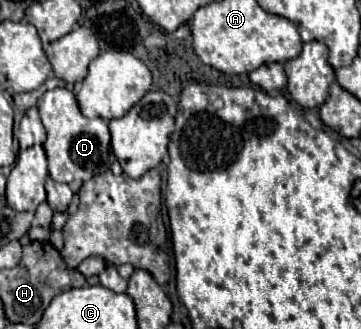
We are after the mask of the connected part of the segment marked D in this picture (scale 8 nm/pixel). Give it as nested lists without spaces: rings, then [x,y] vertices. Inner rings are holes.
[[[54,88],[48,90],[38,100],[38,110],[42,124],[48,132],[48,138],[44,142],[44,150],[48,160],[48,172],[52,180],[56,182],[86,182],[96,174],[102,174],[110,170],[114,164],[114,154],[110,148],[110,130],[108,122],[102,118],[86,118],[80,112],[80,106],[76,102],[76,96],[66,88]]]

